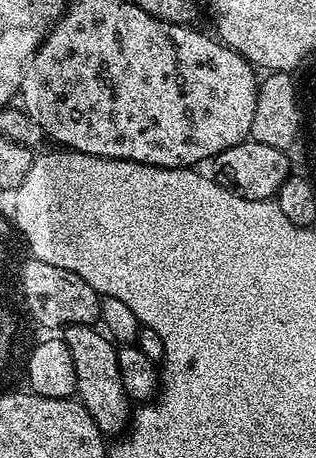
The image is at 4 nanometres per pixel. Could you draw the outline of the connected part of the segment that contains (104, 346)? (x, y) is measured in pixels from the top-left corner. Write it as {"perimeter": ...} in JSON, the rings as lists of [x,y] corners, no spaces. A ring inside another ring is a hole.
{"perimeter":[[[86,323],[69,324],[63,328],[62,338],[74,360],[78,401],[87,409],[90,417],[94,417],[98,429],[105,437],[119,436],[130,422],[130,400],[124,392],[122,377],[118,373],[117,344],[103,330]]]}

